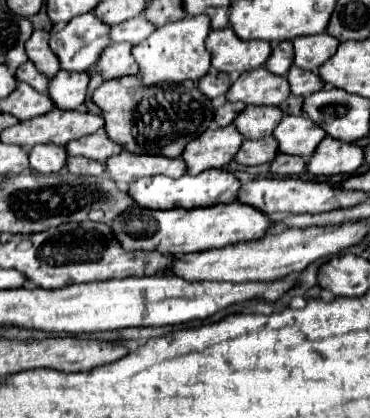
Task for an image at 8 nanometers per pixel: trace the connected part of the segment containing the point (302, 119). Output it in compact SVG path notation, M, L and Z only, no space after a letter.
M286 114L282 122L276 126L274 136L280 144L280 152L310 158L310 154L314 154L314 150L318 148L318 142L322 142L322 138L326 138L328 134L320 126L314 126L314 122L306 118L306 114Z

